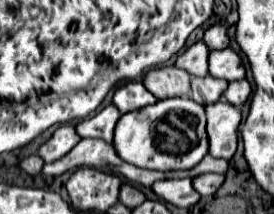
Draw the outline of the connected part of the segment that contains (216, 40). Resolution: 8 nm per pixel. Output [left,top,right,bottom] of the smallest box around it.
[204,25,228,49]

